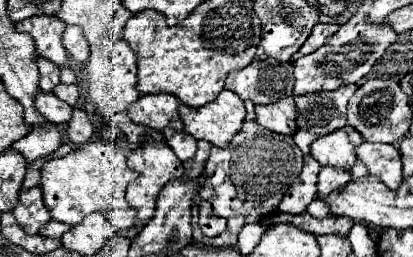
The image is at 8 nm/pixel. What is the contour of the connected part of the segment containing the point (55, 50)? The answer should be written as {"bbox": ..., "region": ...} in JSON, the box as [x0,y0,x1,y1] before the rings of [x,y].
{"bbox":[16,16,66,64],"region":[[[32,16],[16,24],[18,32],[28,32],[36,42],[36,52],[54,64],[66,62],[66,48],[62,46],[62,34],[66,24],[58,16]]]}

